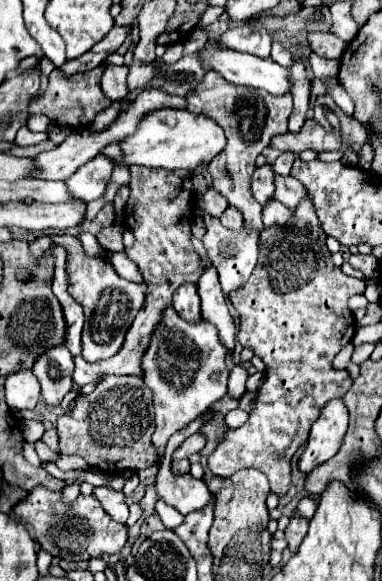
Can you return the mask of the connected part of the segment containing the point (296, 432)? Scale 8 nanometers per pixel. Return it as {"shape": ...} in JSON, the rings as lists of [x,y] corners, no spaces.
{"shape":[[[308,196],[292,212],[286,224],[266,228],[260,234],[260,256],[250,280],[230,296],[230,302],[240,312],[238,340],[244,348],[252,348],[256,356],[266,364],[266,380],[258,390],[256,408],[244,426],[224,434],[224,442],[210,454],[208,468],[218,476],[230,476],[240,468],[256,468],[264,472],[270,480],[270,490],[284,496],[290,484],[290,460],[296,450],[306,444],[312,422],[318,418],[320,408],[352,386],[352,378],[346,370],[334,370],[332,358],[346,346],[354,332],[356,322],[348,308],[348,298],[354,294],[364,294],[366,280],[352,278],[344,274],[330,262],[330,252],[326,248],[326,232],[322,232],[322,222],[314,212],[314,204]]]}

